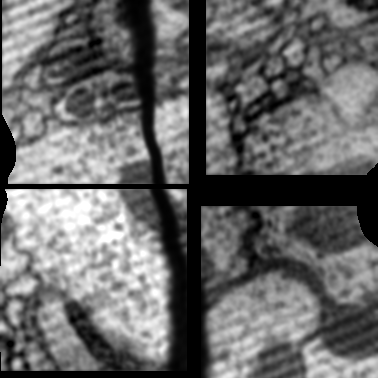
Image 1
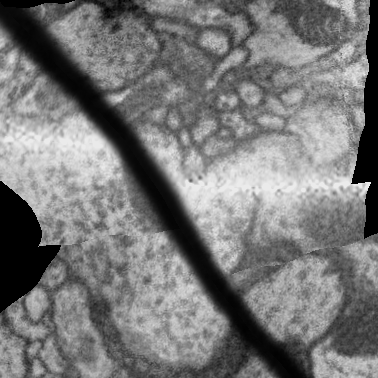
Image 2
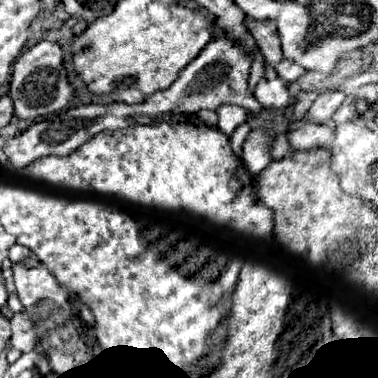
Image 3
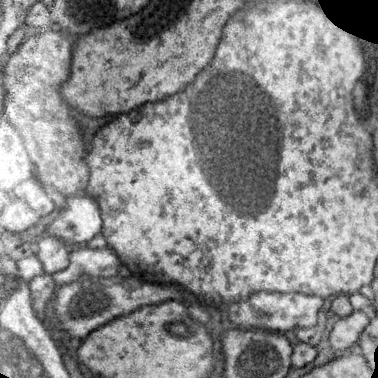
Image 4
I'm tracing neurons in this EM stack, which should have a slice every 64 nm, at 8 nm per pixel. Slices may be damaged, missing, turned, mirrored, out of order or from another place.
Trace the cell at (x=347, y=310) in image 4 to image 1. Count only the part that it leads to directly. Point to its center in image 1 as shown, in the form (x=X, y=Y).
(x=34, y=124)

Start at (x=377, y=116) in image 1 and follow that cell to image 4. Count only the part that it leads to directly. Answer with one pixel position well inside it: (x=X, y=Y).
(x=35, y=71)

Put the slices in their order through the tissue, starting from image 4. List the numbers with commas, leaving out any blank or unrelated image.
4, 3, 2, 1

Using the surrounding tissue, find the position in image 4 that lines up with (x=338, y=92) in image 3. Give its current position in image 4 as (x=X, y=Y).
(x=0, y=226)

